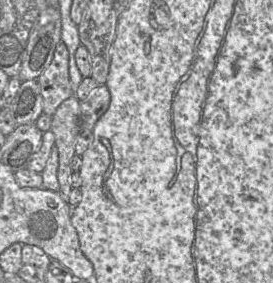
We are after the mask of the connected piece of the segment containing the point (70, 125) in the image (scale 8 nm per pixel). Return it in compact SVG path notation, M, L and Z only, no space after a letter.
M75 96L63 101L53 114L51 121L50 131L55 136L55 146L59 159L59 192L65 201L72 191L70 162L75 155L75 144L81 131L78 121L80 103Z

